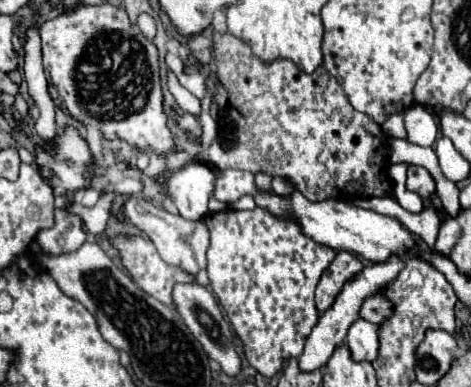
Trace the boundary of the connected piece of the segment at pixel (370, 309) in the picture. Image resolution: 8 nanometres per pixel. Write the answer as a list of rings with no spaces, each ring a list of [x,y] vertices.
[[[375,294],[375,296],[369,296],[363,304],[361,304],[361,310],[359,310],[359,316],[363,320],[369,320],[373,324],[381,324],[389,314],[391,314],[391,302],[387,298],[383,298],[381,294]]]

